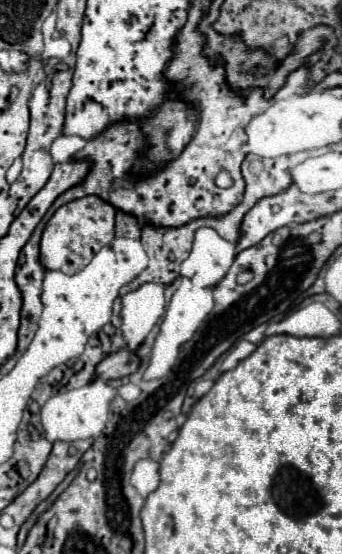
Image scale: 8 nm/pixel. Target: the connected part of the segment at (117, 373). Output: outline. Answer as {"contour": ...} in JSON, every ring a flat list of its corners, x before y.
{"contour":[[120,349,120,351,110,353,108,357,104,357,98,363,96,373,104,381,112,381,112,379,122,379,126,375,132,375,138,369,138,365,140,365,140,359,134,351]]}

